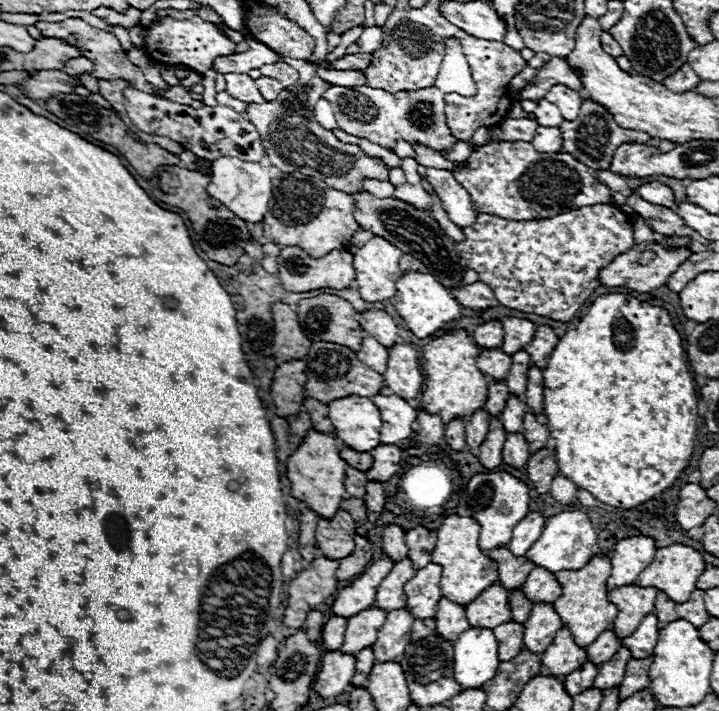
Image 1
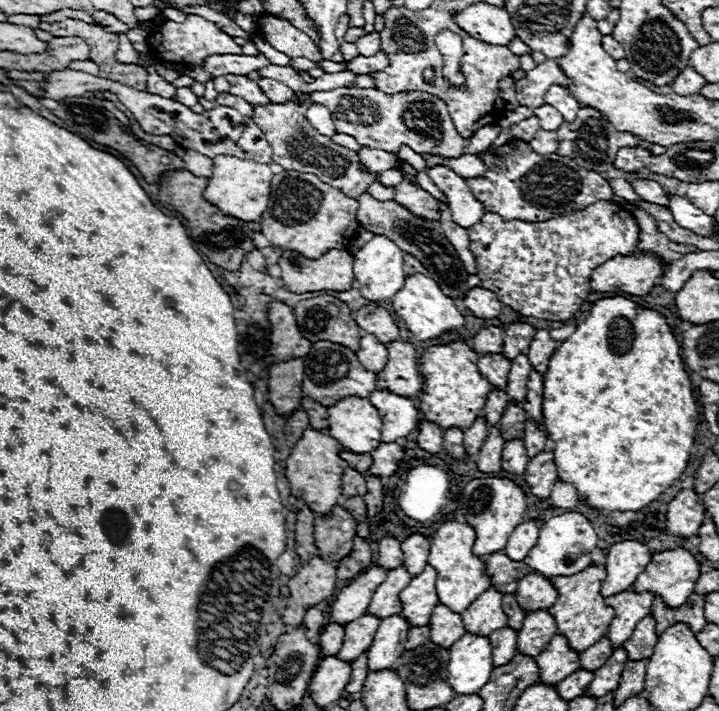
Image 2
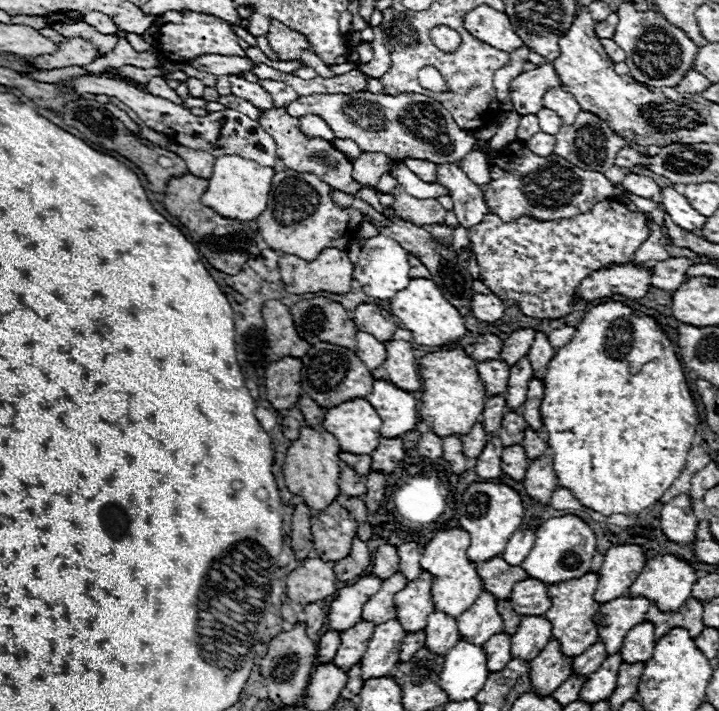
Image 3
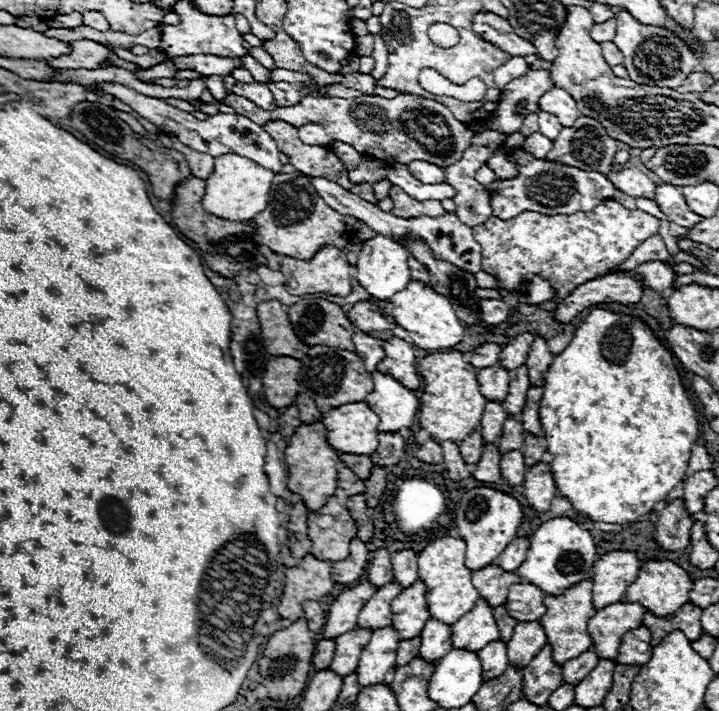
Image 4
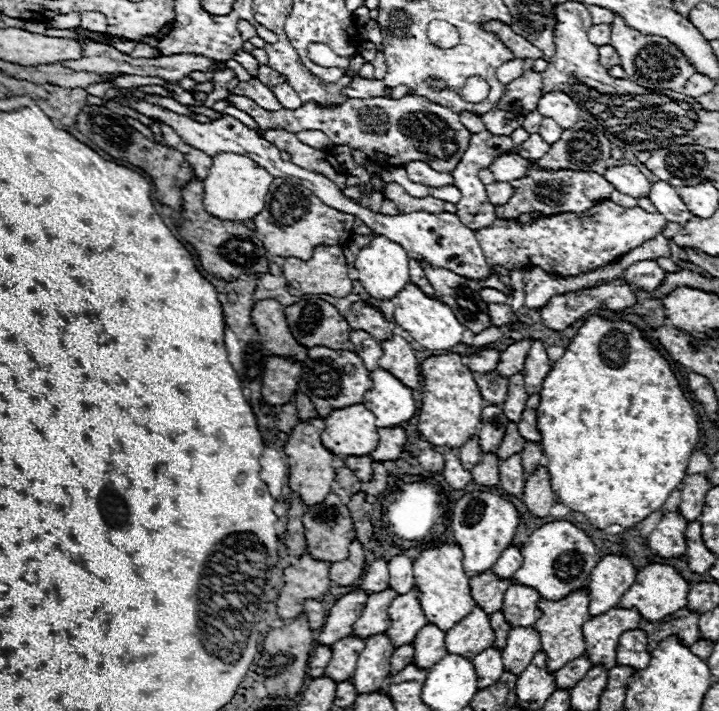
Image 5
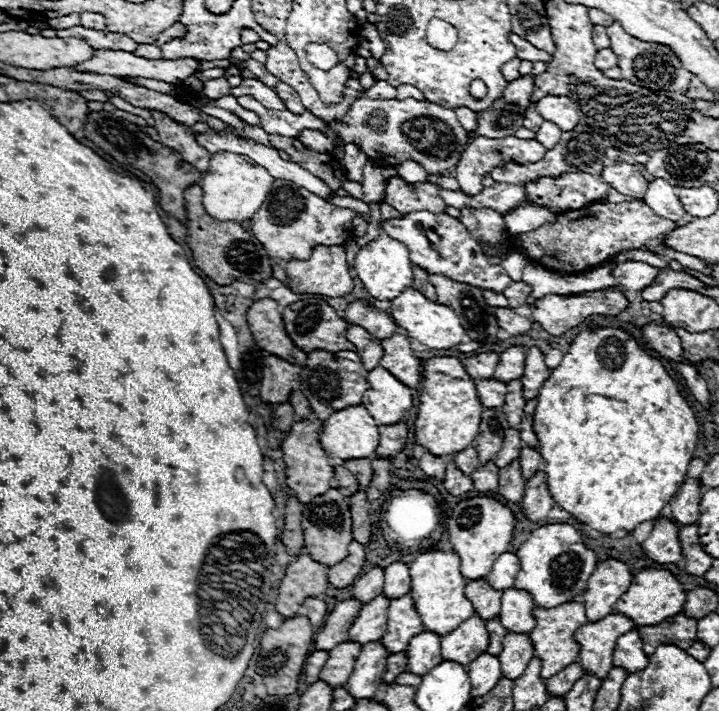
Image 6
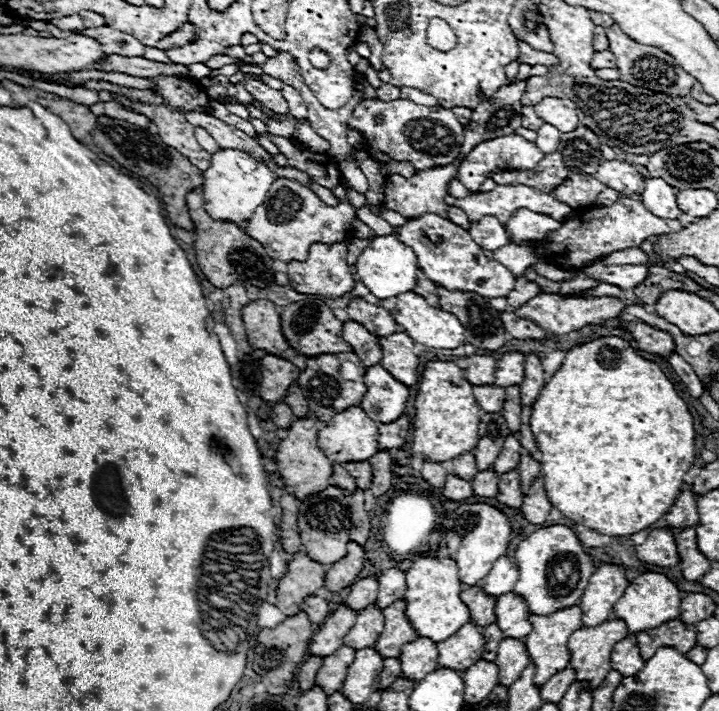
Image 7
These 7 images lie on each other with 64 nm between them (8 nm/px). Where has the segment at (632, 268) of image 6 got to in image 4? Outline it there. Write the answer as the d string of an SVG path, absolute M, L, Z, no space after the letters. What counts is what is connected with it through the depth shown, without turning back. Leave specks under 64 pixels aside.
M646 262L638 268L634 268L636 274L640 274L646 282L648 288L656 290L656 292L662 292L666 288L672 288L674 280L676 280L676 272L666 264L666 262Z

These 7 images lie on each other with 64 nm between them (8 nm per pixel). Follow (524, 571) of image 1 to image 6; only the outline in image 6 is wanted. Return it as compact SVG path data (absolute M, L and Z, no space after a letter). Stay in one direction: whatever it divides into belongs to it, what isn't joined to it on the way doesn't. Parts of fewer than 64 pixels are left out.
M478 578L478 580L472 580L472 582L466 584L466 598L472 600L474 610L484 620L490 620L490 618L498 616L498 612L500 612L502 592L490 588L490 584L484 578Z

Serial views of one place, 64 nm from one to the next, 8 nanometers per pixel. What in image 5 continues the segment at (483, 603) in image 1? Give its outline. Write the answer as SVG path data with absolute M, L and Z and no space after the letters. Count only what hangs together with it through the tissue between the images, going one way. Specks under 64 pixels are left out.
M474 606L474 612L470 612L446 632L446 648L448 654L474 658L478 652L490 648L494 644L494 638L496 636L490 626L490 616L480 606Z

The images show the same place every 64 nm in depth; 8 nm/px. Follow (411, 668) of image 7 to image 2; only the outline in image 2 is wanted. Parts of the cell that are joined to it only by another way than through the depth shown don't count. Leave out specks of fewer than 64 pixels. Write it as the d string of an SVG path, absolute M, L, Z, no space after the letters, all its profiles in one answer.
M438 604L434 608L432 618L430 618L430 628L432 628L430 640L444 648L450 648L458 640L458 636L462 636L466 632L462 616L458 612L452 612L444 604Z

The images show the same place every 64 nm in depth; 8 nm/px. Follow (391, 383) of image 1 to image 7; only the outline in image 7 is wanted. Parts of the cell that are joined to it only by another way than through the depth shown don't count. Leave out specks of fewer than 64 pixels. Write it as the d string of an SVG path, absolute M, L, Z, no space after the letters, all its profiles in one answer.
M394 332L392 336L380 338L380 346L382 346L382 360L380 364L402 384L406 386L414 386L418 384L418 356L414 354L414 342L410 340L410 336L406 336L404 332Z

